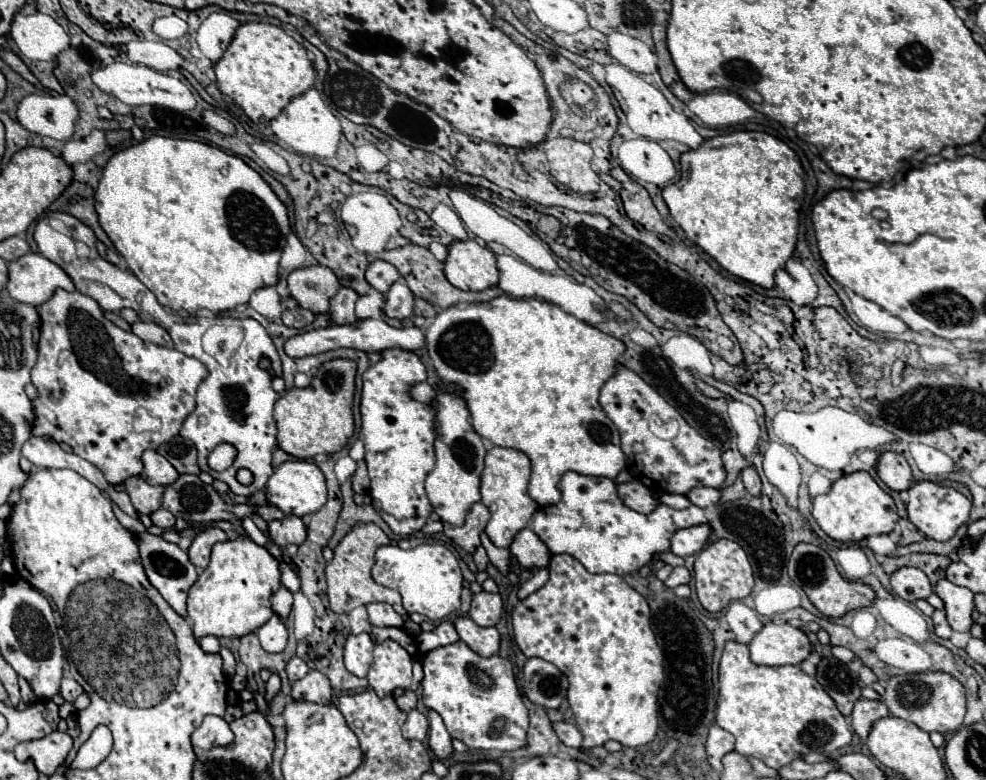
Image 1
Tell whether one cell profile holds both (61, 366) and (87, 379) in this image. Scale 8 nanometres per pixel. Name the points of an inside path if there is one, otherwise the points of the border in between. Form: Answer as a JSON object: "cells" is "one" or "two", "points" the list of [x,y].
{"cells":"one","points":[[67,376]]}

